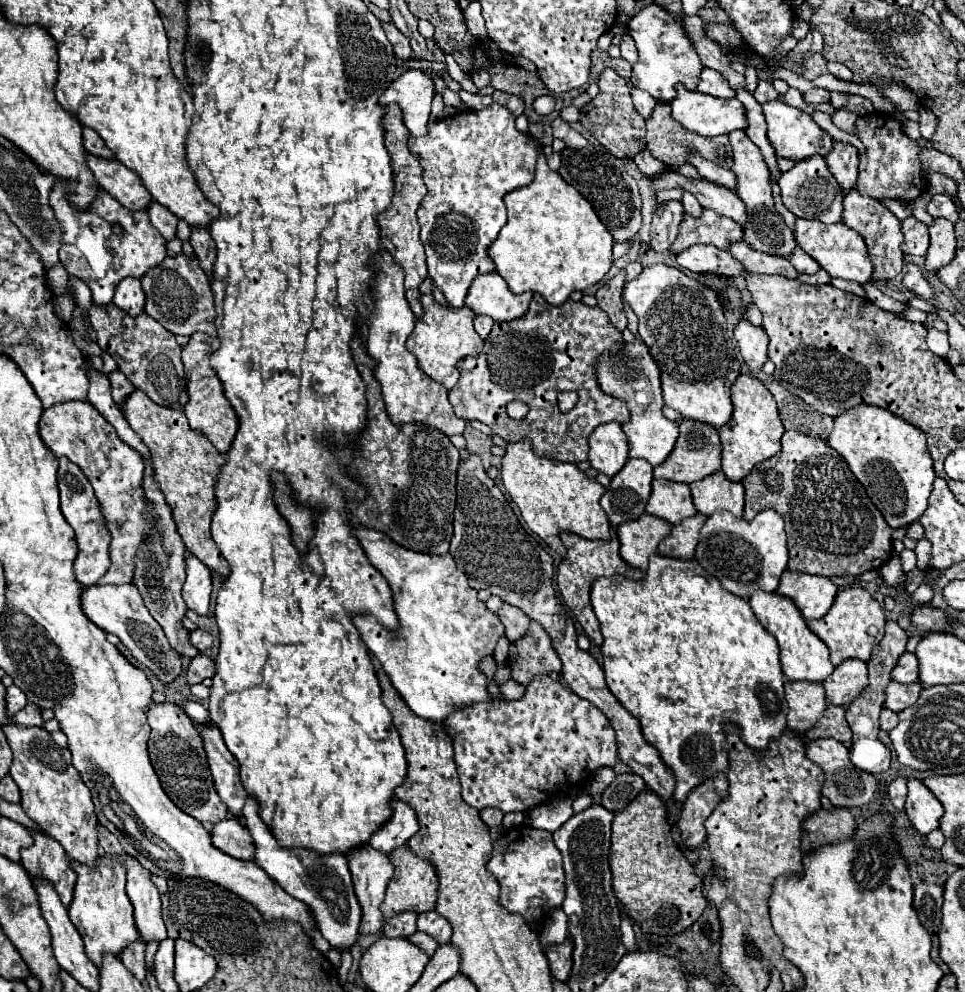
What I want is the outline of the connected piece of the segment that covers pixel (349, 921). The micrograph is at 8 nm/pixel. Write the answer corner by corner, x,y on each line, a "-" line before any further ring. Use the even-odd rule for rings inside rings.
247,800
243,808
245,826
251,832
253,844
257,848
255,852
255,864
259,864
289,896
297,898
299,902
307,904
307,908
313,914
315,926
319,932
329,940
329,944
339,950
351,950
351,946
357,942
357,928
361,924
361,908
357,904
357,896
353,892
351,874
347,868
345,856
313,856
313,852
305,852
303,848
281,848
277,840
273,840
273,834
269,828
261,824
261,818
257,816
257,802

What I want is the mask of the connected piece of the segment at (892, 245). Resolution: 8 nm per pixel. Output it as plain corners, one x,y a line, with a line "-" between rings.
855,188
845,196
843,200
843,224
857,234
863,236
871,262
875,266
873,280
891,280
903,270
903,252
901,252
901,222
891,214
889,208
883,206
883,202
873,200
869,196
861,196

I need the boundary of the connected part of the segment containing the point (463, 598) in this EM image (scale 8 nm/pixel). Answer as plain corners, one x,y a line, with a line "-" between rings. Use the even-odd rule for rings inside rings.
353,526
351,532
359,540
371,566
377,568
389,582
393,594
393,608
399,620
399,626
393,632
379,624
373,616
353,616
353,624
359,630
359,636
365,642
365,646
379,658
391,684
397,688
407,706
419,718
431,720
445,728
445,716
449,712
461,706
471,706
475,702
489,700
487,678
477,670
477,664
485,656
493,654
493,648
503,636
505,628
503,624
499,624
497,616
485,608
485,602
477,600
477,590
469,586
467,576
455,566
451,554
419,554
401,548
399,544
393,544
389,536
365,526

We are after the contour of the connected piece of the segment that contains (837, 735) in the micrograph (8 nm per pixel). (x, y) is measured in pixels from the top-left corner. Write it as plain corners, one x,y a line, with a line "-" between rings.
827,704
821,720
817,720
817,724
813,728
809,728
805,732
805,736
809,740
831,736
831,738
847,744
851,740
851,730
849,730
849,724
845,720
845,708
843,706

